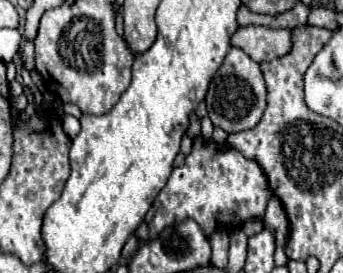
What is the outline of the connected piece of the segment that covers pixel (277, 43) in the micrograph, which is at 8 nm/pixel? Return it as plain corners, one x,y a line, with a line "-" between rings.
266,26
238,28
232,36
232,46
242,48
252,60
276,60
292,50
292,30
274,30

